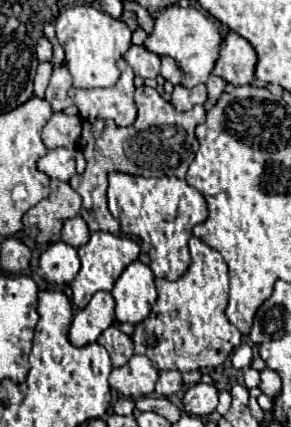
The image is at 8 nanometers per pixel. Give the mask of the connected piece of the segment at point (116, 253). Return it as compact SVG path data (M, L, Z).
M99 231L99 233L93 233L89 243L79 249L79 257L81 257L81 269L71 283L71 301L76 307L83 309L97 291L113 289L113 285L119 279L119 275L123 273L123 269L139 257L139 245L135 241L131 241L129 237L119 237L113 233Z

